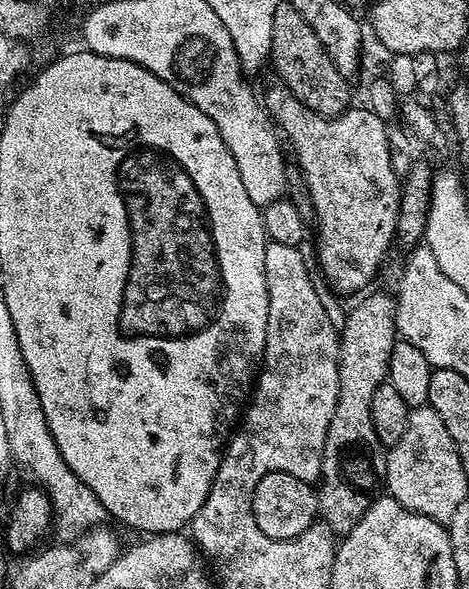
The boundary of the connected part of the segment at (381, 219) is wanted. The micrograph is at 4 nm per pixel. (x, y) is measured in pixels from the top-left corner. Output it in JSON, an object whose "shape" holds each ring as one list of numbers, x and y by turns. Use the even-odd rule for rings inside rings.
{"shape":[[281,84,267,88,264,105,289,149,290,146,294,149,294,158,302,169,301,181,310,193,318,222,318,266,327,284,342,294,354,294,362,289,365,291,365,286,377,276,390,250,390,241,395,241,398,228,402,192,400,177,393,171,389,159,387,123,369,108,351,108,336,118,325,118,296,100,293,92]]}

